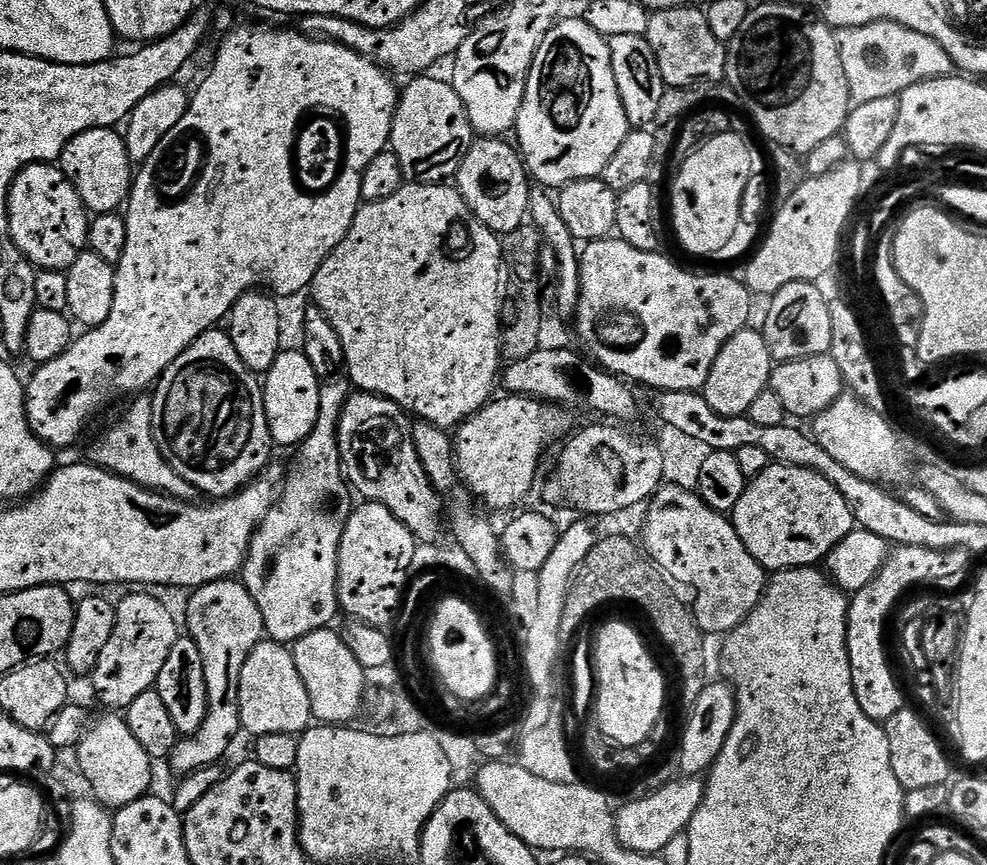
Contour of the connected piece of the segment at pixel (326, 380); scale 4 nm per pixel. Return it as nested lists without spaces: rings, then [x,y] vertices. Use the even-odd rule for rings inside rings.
[[[347,375],[323,377],[318,422],[299,445],[296,465],[290,468],[278,499],[248,543],[242,583],[250,598],[258,602],[265,633],[285,646],[314,630],[329,627],[340,612],[338,554],[344,524],[354,507],[354,492],[344,475],[336,435],[340,409],[353,391]]]

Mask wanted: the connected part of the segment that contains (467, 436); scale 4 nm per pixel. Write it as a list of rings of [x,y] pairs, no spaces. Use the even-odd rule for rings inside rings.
[[[508,394],[503,398],[505,400],[493,399],[487,406],[478,409],[454,432],[456,468],[460,472],[463,487],[467,488],[481,505],[484,503],[496,512],[504,512],[507,508],[514,507],[519,500],[524,500],[531,494],[536,471],[540,468],[540,459],[543,458],[548,444],[554,443],[555,440],[563,441],[573,431],[572,420],[567,416],[569,413],[561,405],[533,400],[531,396]]]

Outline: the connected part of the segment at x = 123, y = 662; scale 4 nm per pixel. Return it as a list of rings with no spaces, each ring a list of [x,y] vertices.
[[[132,590],[124,601],[116,604],[114,634],[98,657],[98,666],[91,672],[90,681],[96,696],[108,710],[127,710],[138,694],[153,691],[162,665],[166,662],[178,638],[172,612],[148,590]]]

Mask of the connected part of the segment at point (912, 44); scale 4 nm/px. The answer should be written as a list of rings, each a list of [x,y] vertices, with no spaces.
[[[889,20],[843,29],[838,39],[853,105],[877,98],[899,97],[901,92],[918,82],[950,76],[954,72],[950,54],[946,54],[934,38],[926,38],[926,34],[920,34],[918,30],[910,30]]]

